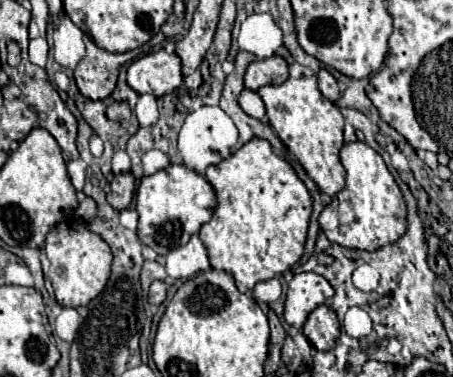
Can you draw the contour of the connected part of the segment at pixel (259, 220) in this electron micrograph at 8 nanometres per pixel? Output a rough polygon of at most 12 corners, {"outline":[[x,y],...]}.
{"outline":[[268,141],[206,169],[210,265],[242,293],[302,257],[312,197]]}

